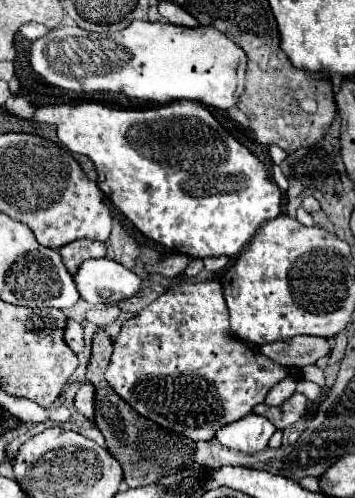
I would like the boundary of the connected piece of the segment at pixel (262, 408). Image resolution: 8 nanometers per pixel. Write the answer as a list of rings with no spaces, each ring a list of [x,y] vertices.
[[[294,392],[290,398],[286,398],[280,406],[266,406],[266,404],[258,404],[254,406],[256,414],[262,414],[266,418],[270,418],[270,422],[274,422],[276,428],[288,428],[294,422],[300,420],[300,416],[304,414],[308,404],[308,398],[304,394]]]

